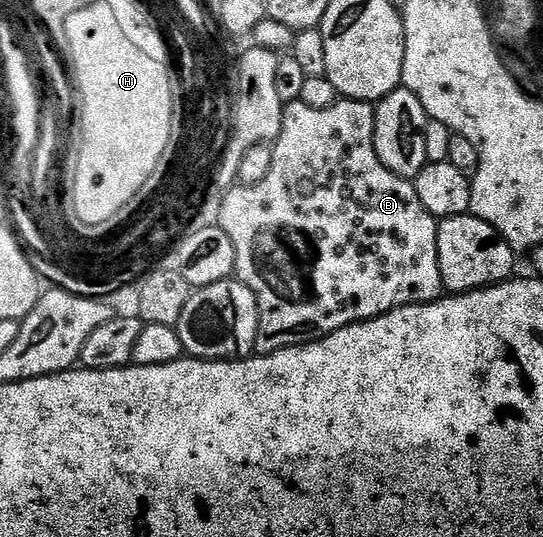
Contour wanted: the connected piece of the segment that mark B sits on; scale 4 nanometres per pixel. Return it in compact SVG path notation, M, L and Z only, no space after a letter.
M339 98L334 105L330 105L328 109L310 109L310 105L305 103L285 103L284 116L282 117L282 129L278 133L275 143L271 144L272 160L270 161L270 173L266 173L266 177L262 177L262 181L258 181L258 185L250 185L249 187L241 187L239 185L231 187L224 195L222 201L222 209L218 216L218 225L226 233L226 237L230 237L230 241L234 241L234 257L236 258L235 278L241 283L245 283L247 287L254 293L256 304L260 310L260 320L258 321L258 337L256 338L257 356L269 355L278 349L286 349L287 347L301 347L303 343L314 343L317 339L325 339L328 335L333 335L338 329L349 327L352 323L361 323L367 319L377 319L379 315L384 315L388 311L393 311L399 307L406 305L414 305L415 303L435 303L437 299L445 294L444 282L442 281L442 273L438 269L438 237L436 236L436 228L438 220L429 213L422 205L422 201L418 201L418 193L415 186L409 180L403 179L401 175L390 173L390 169L386 169L386 165L382 165L382 161L378 161L378 153L374 149L374 117L376 116L376 108L371 103L363 103L357 99Z

